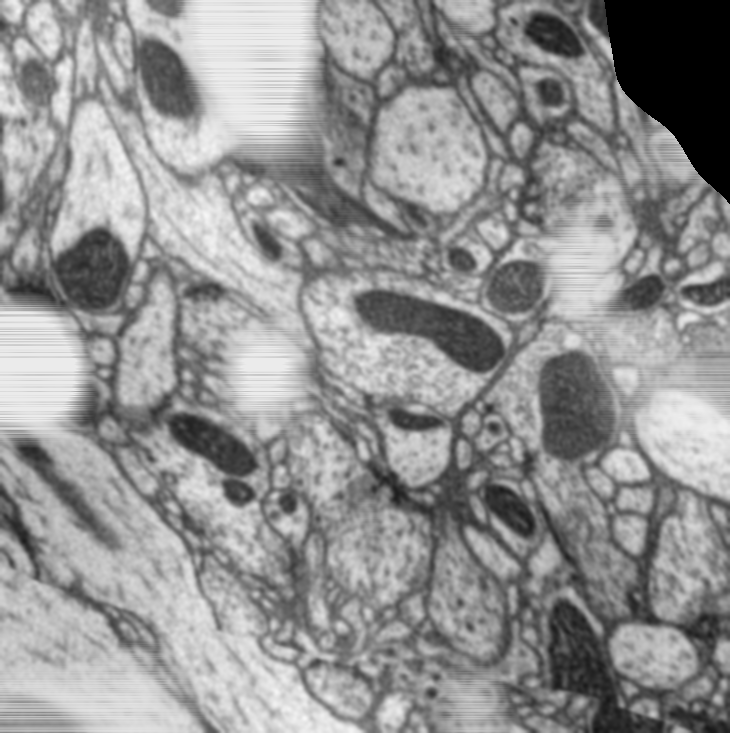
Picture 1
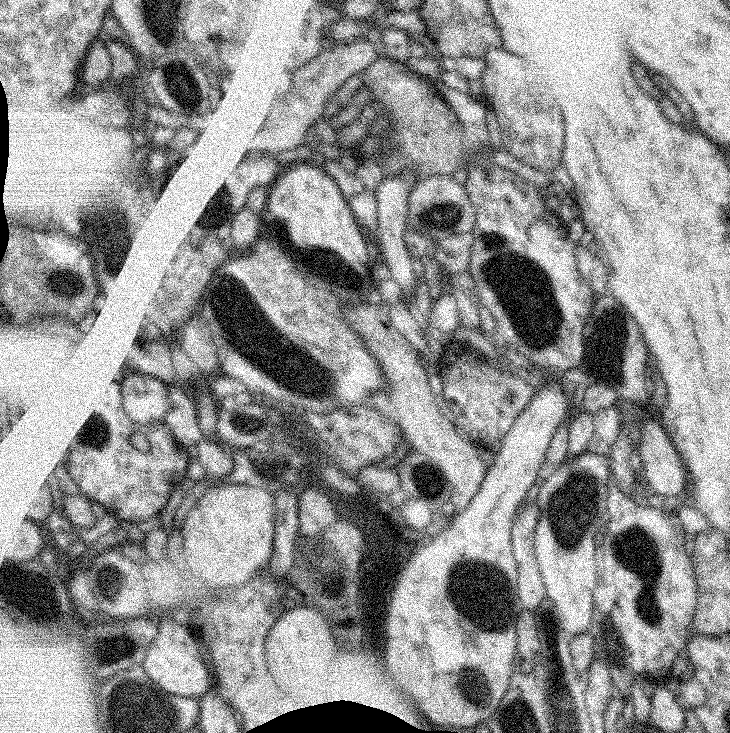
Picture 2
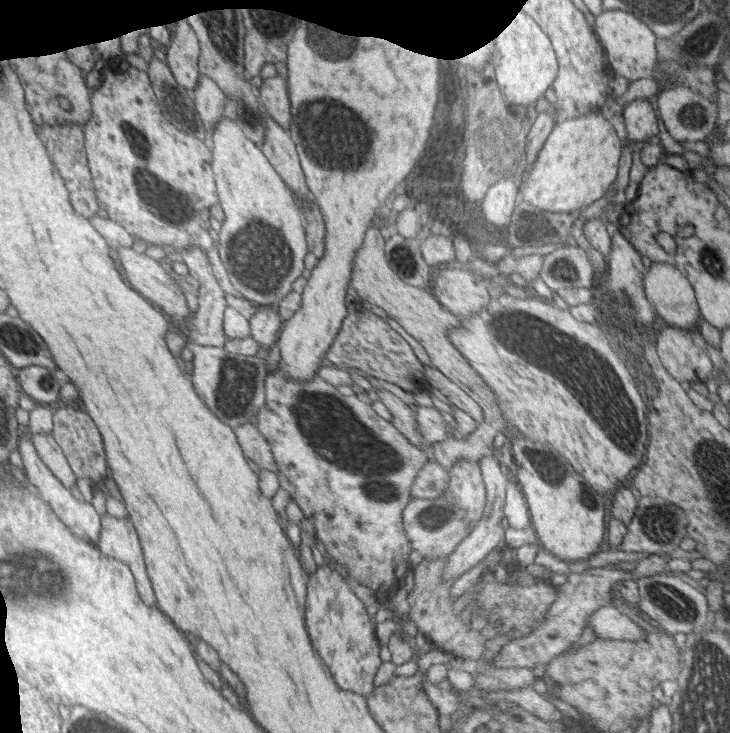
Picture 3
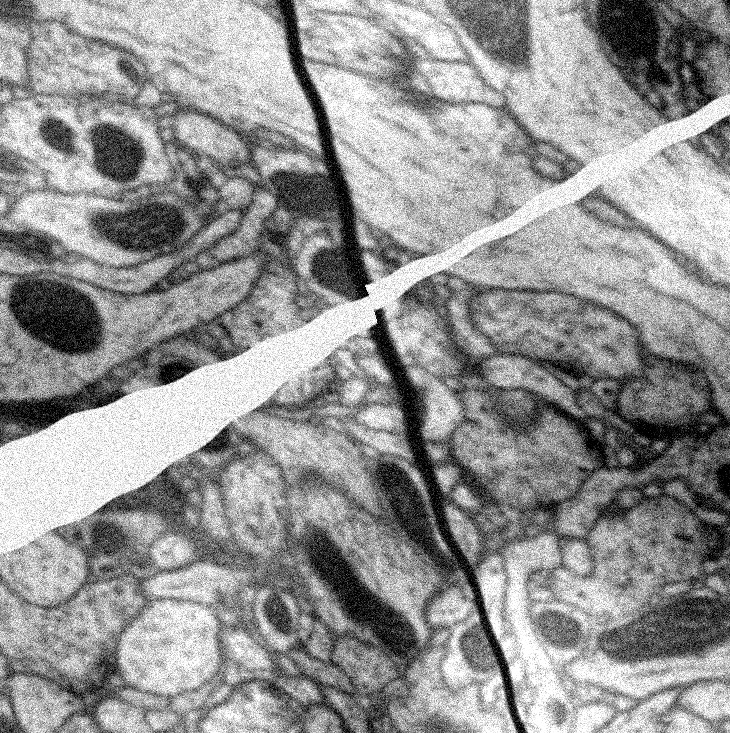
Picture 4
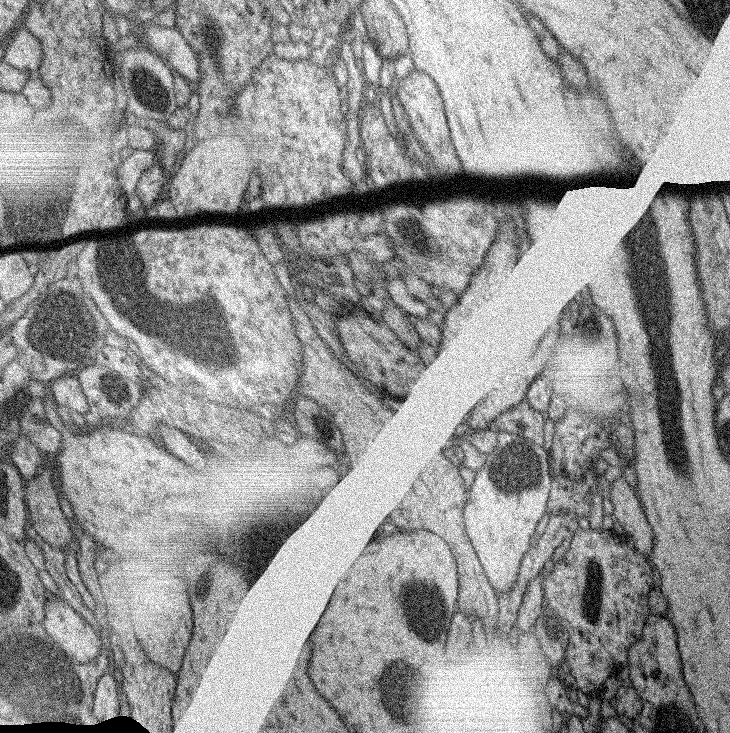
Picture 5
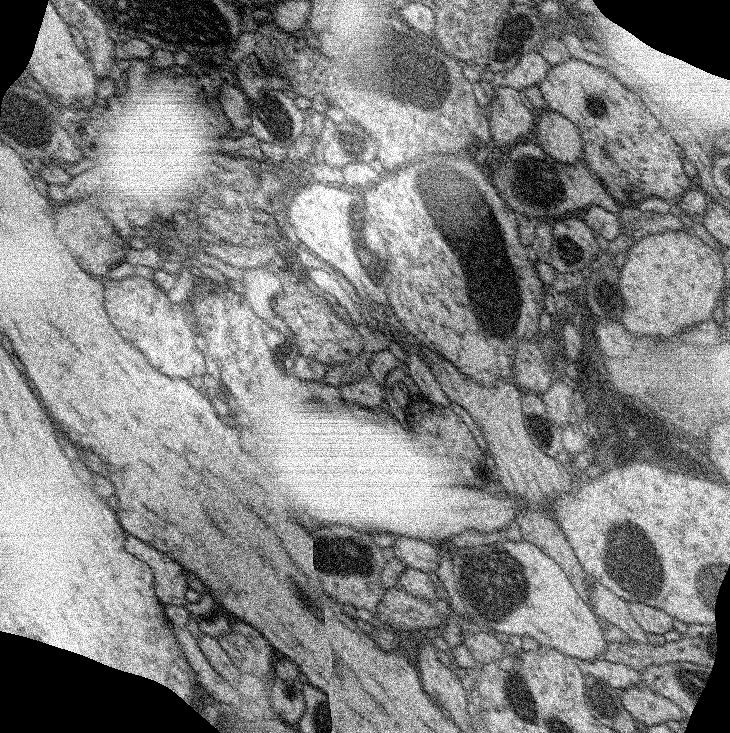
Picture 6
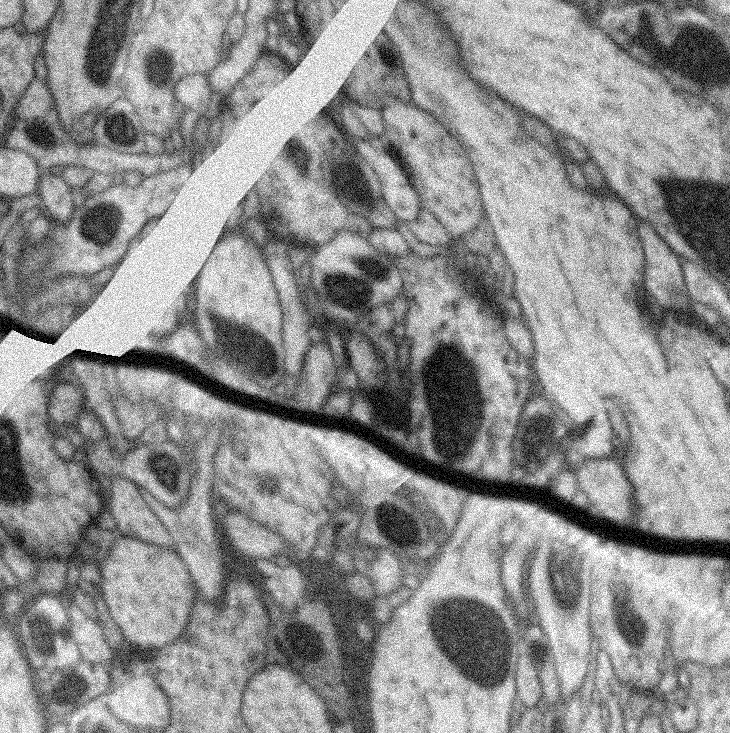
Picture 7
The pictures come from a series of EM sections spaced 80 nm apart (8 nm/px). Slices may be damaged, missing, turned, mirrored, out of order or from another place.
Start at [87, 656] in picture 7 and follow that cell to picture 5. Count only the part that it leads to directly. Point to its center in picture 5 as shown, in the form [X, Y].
[47, 516]

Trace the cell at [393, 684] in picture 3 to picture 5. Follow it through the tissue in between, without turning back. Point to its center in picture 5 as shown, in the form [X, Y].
[389, 34]

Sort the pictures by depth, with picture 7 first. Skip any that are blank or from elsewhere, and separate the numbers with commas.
7, 4, 2, 3, 6, 1, 5

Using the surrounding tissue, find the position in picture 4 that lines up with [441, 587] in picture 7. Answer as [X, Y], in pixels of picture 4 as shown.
[119, 350]

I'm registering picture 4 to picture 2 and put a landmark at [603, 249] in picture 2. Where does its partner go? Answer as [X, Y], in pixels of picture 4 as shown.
[370, 216]

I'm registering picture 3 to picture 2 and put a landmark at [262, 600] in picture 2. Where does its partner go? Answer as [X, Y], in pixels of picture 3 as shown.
[558, 108]

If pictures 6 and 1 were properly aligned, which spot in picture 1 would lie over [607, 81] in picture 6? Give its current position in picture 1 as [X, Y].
[633, 212]

